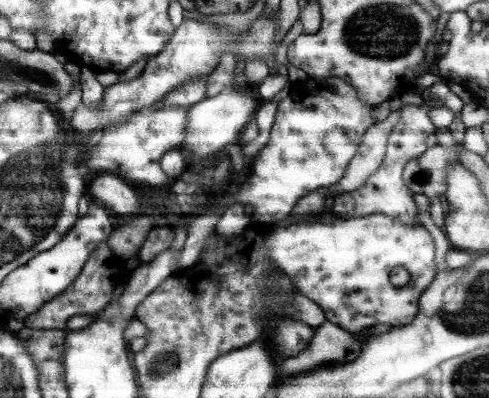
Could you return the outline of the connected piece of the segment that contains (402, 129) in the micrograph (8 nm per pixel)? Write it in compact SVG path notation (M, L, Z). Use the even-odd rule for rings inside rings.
M423 98L421 105L403 105L400 120L393 126L389 134L386 156L375 175L372 175L363 187L334 197L333 211L326 212L325 215L333 215L335 220L337 218L348 220L383 214L386 215L385 217L393 217L408 224L421 224L417 218L418 208L413 200L412 190L404 181L403 171L408 161L423 155L427 149L437 144L437 127L433 127L433 123L429 119L431 107L436 107L436 104L427 98Z

